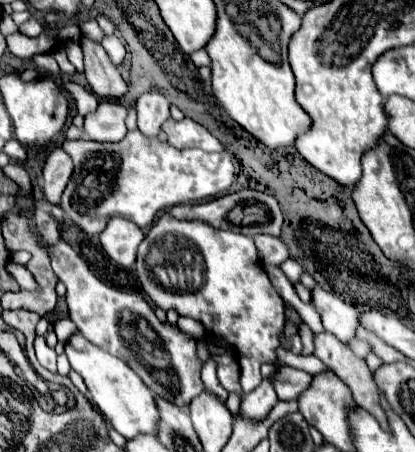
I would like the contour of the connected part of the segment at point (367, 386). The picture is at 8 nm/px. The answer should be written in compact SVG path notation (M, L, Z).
M327 332L315 334L313 356L317 356L351 388L353 398L361 408L373 412L373 416L377 416L383 428L387 426L387 416L379 406L379 388L365 360L357 358L349 346L341 344L341 340L337 340L333 334Z

